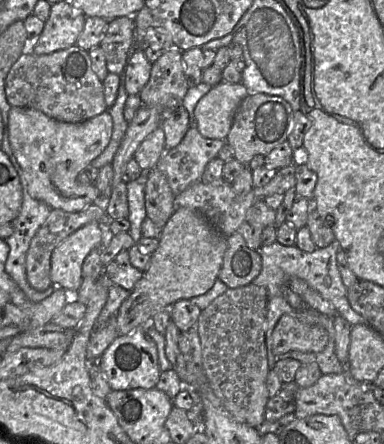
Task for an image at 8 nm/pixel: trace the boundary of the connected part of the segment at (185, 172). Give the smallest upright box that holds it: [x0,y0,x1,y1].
[156,127,226,196]

